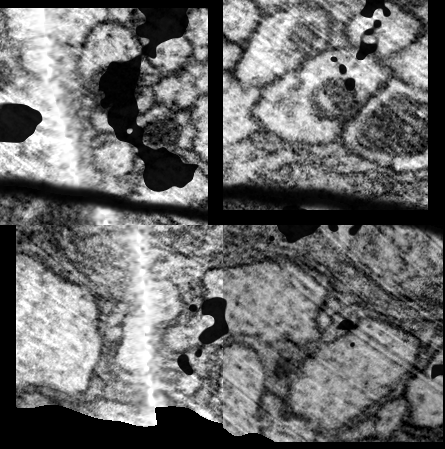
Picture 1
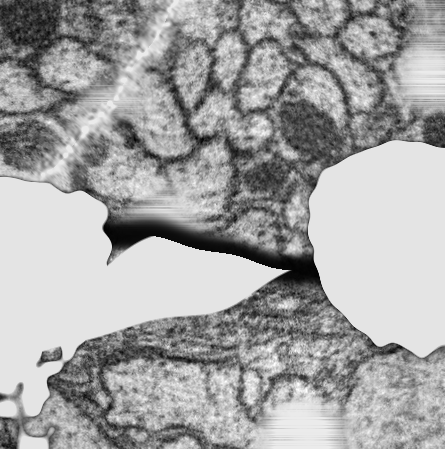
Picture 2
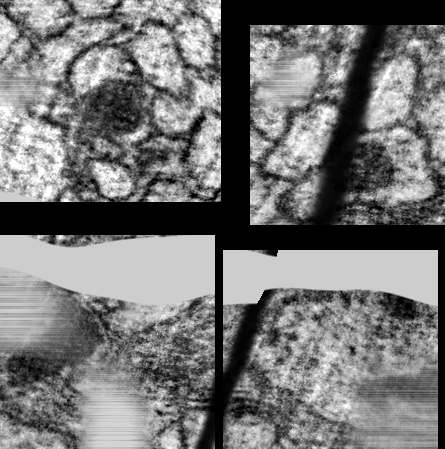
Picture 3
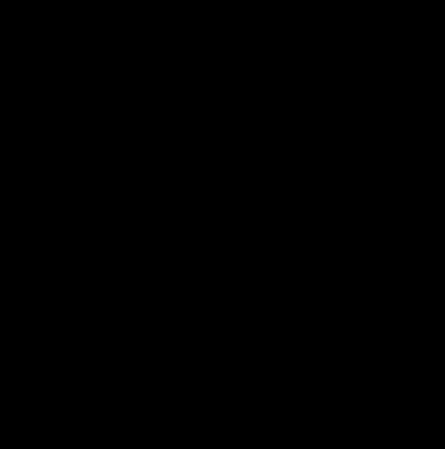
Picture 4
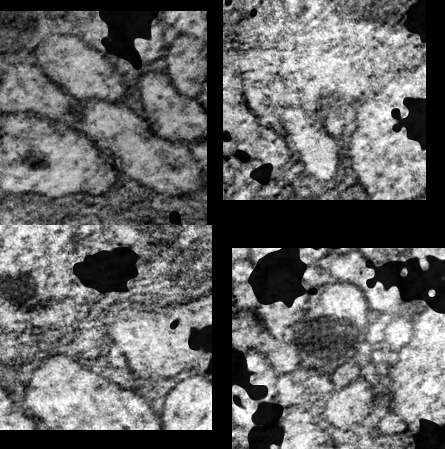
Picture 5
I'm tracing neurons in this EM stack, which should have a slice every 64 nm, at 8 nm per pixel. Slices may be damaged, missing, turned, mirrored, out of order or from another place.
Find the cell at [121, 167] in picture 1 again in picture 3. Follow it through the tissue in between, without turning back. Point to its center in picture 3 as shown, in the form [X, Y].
[116, 183]

